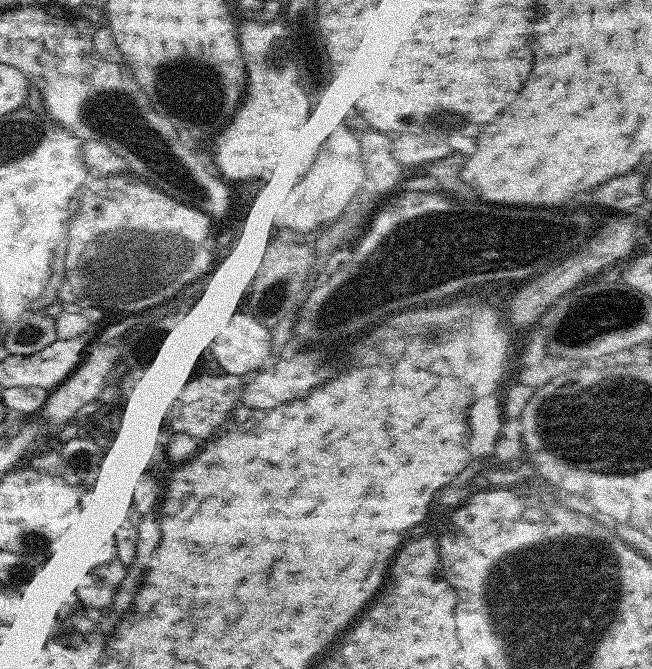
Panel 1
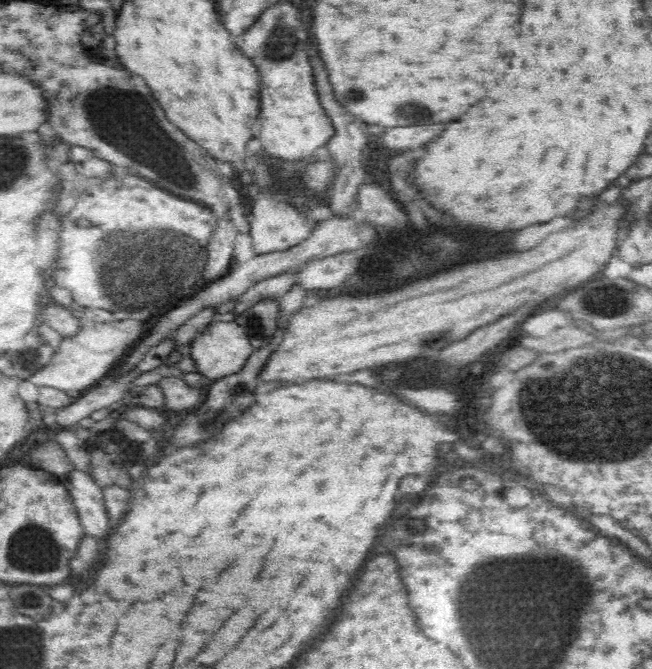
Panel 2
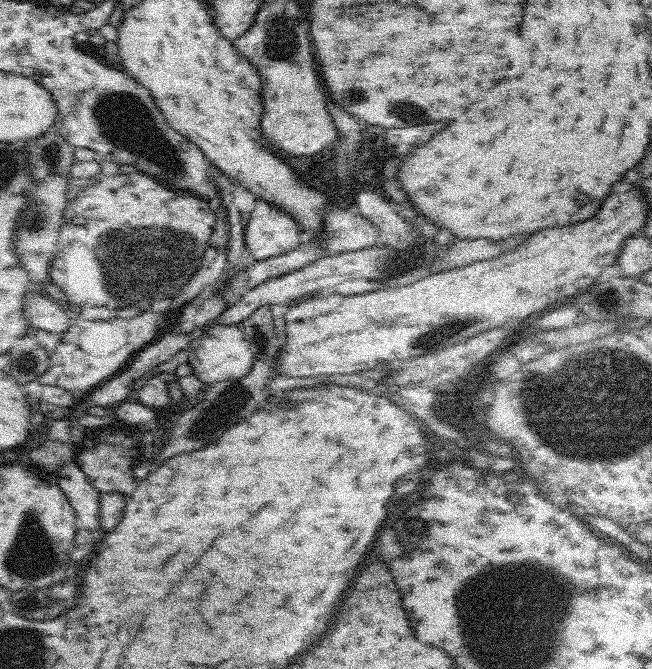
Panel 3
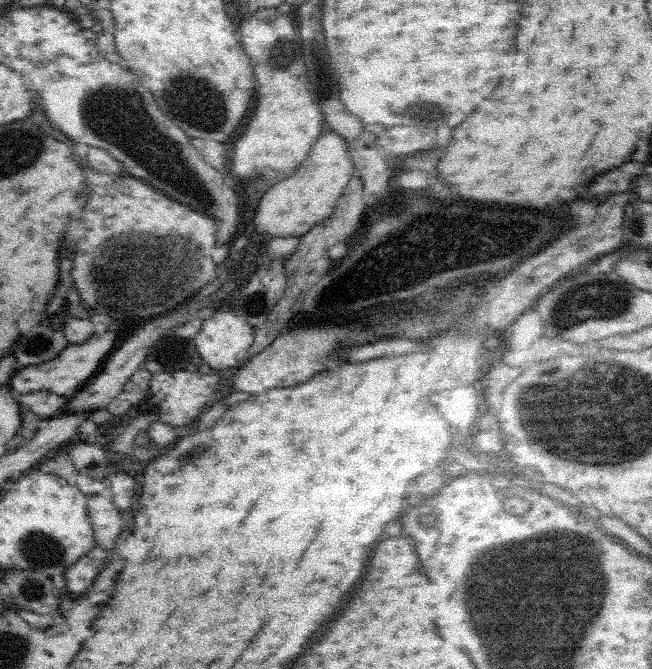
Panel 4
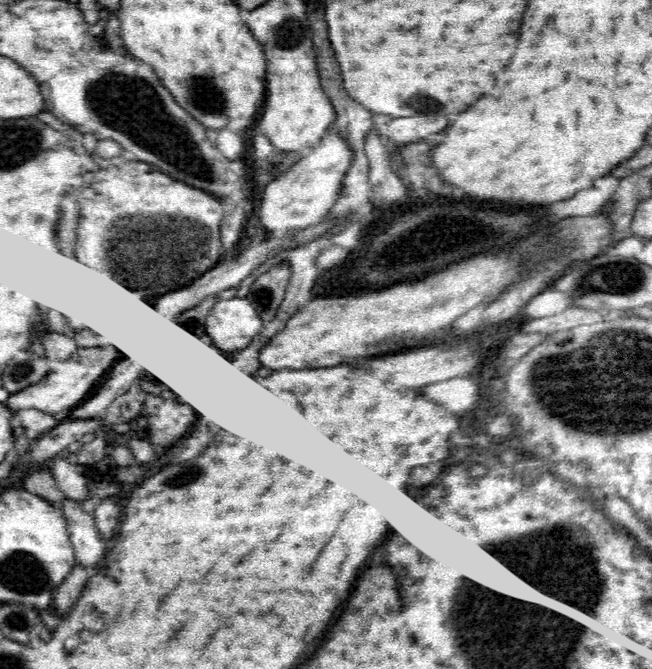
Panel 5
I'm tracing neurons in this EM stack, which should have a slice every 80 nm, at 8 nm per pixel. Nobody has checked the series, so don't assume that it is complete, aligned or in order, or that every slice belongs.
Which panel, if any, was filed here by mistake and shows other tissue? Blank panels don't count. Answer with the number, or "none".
none

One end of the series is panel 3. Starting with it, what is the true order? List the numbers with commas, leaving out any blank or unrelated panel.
3, 2, 5, 4, 1

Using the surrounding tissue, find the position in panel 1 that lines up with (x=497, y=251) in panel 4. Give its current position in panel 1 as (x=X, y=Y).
(x=510, y=259)

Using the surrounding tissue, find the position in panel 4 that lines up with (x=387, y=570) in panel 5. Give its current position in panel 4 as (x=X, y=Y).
(x=398, y=550)

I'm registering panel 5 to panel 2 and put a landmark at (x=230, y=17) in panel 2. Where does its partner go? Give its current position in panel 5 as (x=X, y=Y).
(x=239, y=1)

